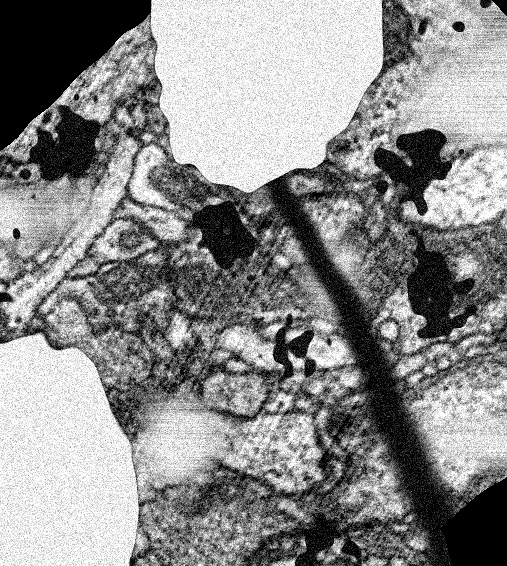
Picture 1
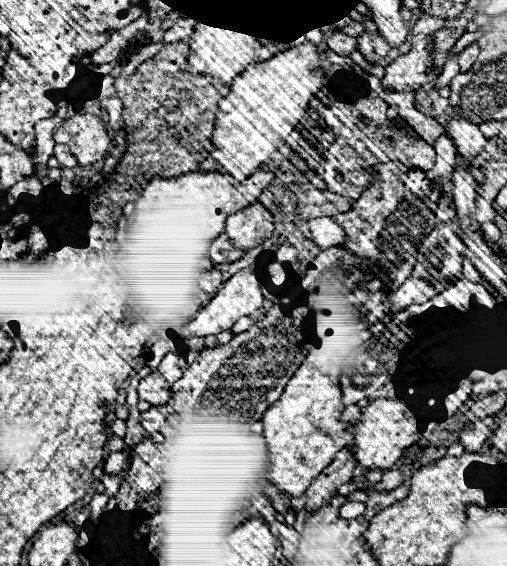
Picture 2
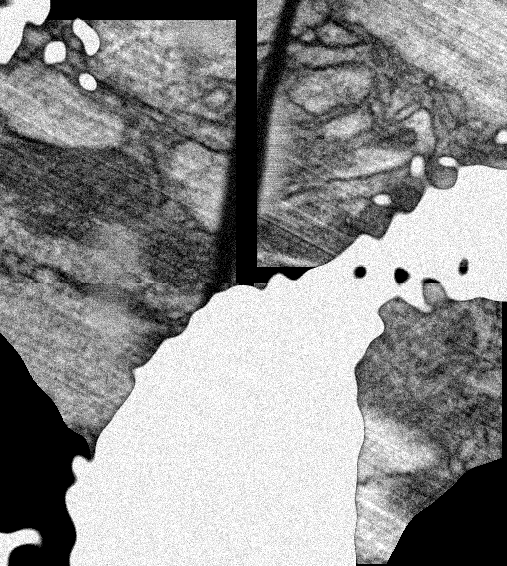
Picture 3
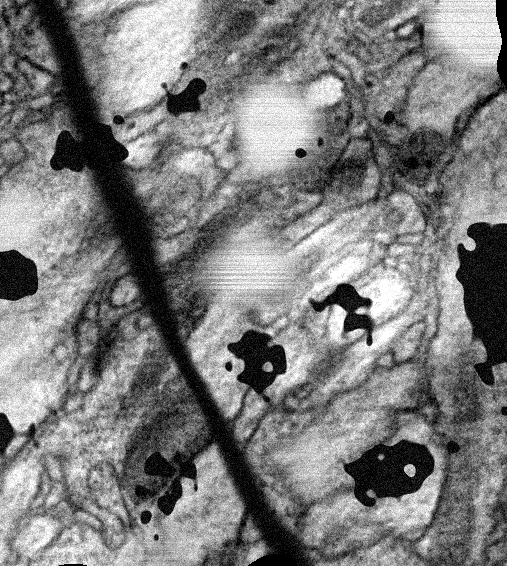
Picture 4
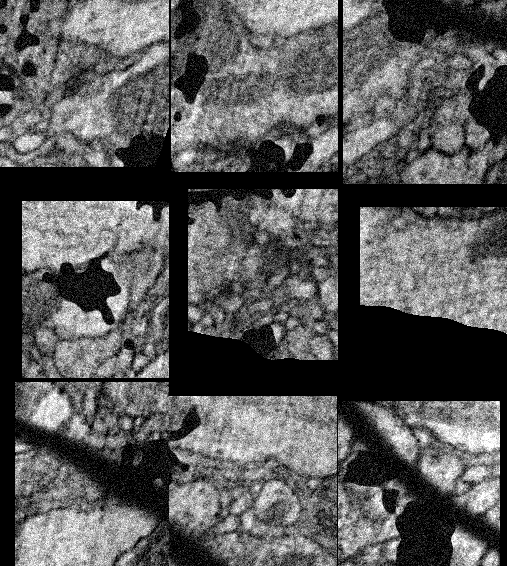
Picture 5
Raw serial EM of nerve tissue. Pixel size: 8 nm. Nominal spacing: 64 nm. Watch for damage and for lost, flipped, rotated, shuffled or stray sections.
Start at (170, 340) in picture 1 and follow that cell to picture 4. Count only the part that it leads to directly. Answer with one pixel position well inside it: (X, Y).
(228, 159)

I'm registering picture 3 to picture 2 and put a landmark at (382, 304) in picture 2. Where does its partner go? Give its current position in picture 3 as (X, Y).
(343, 196)

